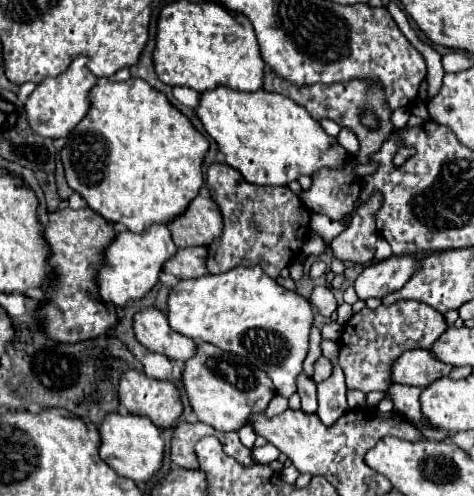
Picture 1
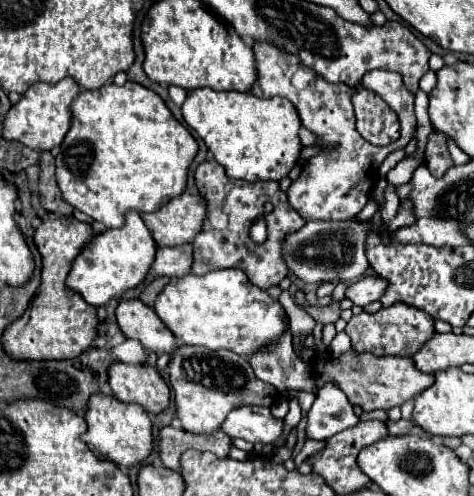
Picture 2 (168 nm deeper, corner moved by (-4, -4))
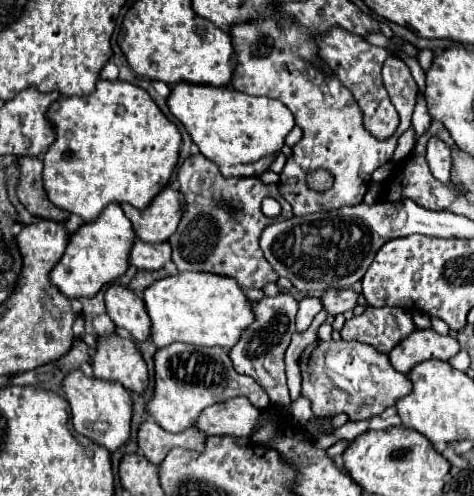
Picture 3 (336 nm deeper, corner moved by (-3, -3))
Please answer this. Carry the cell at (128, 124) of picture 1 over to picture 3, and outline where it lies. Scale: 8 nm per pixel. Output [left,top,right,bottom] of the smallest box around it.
[44,80,182,222]

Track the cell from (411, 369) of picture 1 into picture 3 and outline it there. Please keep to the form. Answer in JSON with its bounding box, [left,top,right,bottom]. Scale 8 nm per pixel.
[298,342,412,420]

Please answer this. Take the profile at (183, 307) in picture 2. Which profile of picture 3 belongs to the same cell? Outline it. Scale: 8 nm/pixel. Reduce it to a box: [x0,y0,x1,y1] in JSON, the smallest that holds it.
[142,272,254,350]

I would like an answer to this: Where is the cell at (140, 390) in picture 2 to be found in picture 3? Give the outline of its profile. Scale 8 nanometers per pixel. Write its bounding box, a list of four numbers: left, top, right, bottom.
[90,336,148,392]

